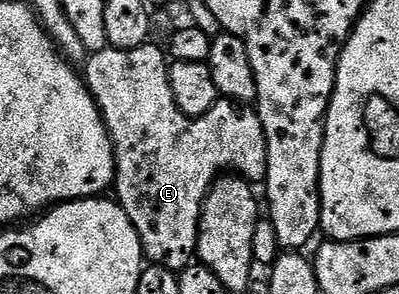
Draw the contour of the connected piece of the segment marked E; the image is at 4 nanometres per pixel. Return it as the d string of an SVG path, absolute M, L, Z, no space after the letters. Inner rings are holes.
M140 48L137 50L113 50L105 49L92 53L85 63L85 81L87 90L99 106L99 111L103 114L103 122L107 126L107 131L111 137L111 146L115 150L115 185L113 187L114 197L120 206L129 216L133 228L137 228L137 236L143 245L143 252L148 263L164 266L167 270L182 272L192 265L199 249L199 217L203 211L203 202L207 199L207 193L211 191L211 185L216 178L224 172L234 172L238 177L247 179L252 184L262 183L267 176L267 145L265 144L265 132L261 128L261 120L258 113L250 105L236 104L230 100L220 100L209 112L205 112L200 118L187 118L177 108L173 100L173 88L169 84L169 58L162 49L151 48L147 50Z

